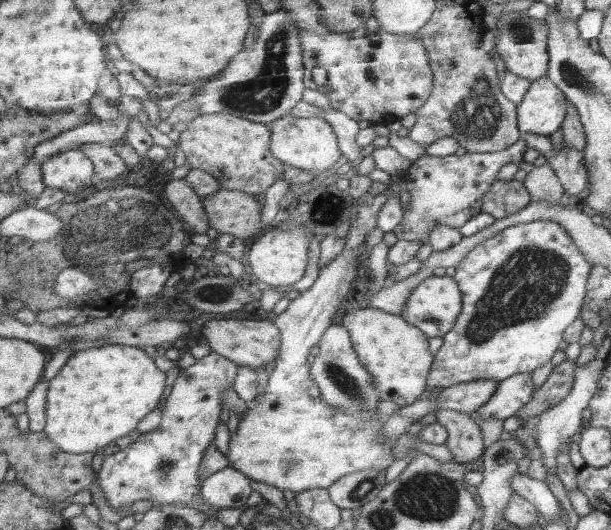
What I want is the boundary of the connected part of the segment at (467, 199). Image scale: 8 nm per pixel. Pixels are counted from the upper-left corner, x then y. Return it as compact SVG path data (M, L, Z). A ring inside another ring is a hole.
M520 139L514 146L504 151L492 153L459 152L444 157L425 153L413 162L405 177L408 179L408 192L411 194L409 208L403 219L394 228L398 240L428 242L429 234L436 224L461 228L467 221L483 212L484 194L497 181L498 173L508 163L520 163L529 146Z

